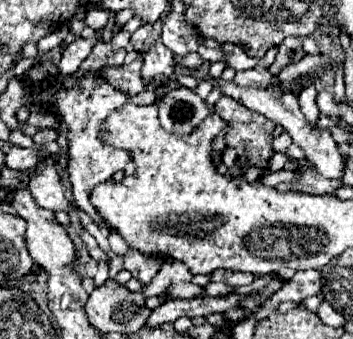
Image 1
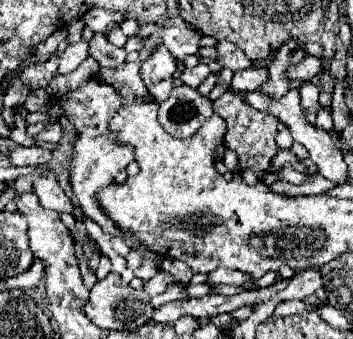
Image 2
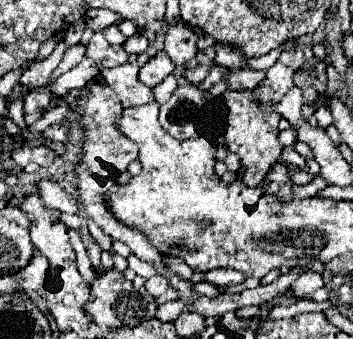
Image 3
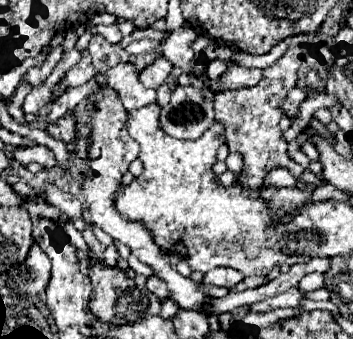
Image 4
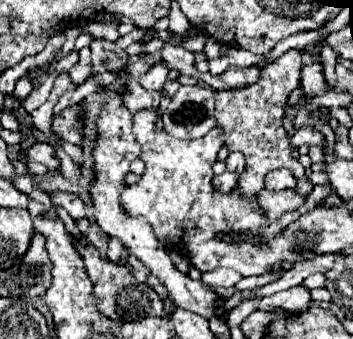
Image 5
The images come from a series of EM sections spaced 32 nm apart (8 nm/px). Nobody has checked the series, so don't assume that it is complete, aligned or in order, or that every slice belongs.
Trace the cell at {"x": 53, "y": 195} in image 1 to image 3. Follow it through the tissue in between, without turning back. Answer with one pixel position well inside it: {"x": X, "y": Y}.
{"x": 54, "y": 198}

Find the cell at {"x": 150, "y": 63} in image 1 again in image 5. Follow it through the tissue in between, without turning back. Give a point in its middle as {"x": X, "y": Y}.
{"x": 154, "y": 80}

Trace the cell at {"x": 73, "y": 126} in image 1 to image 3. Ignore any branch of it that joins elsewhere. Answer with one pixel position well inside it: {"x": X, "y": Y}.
{"x": 107, "y": 153}

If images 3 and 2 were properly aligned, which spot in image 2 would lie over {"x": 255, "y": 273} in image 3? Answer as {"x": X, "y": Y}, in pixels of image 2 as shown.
{"x": 255, "y": 273}

